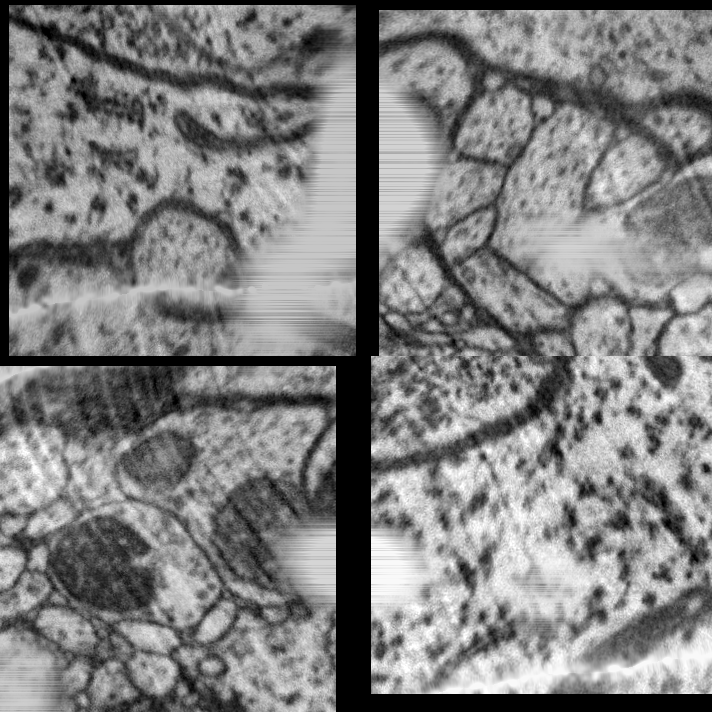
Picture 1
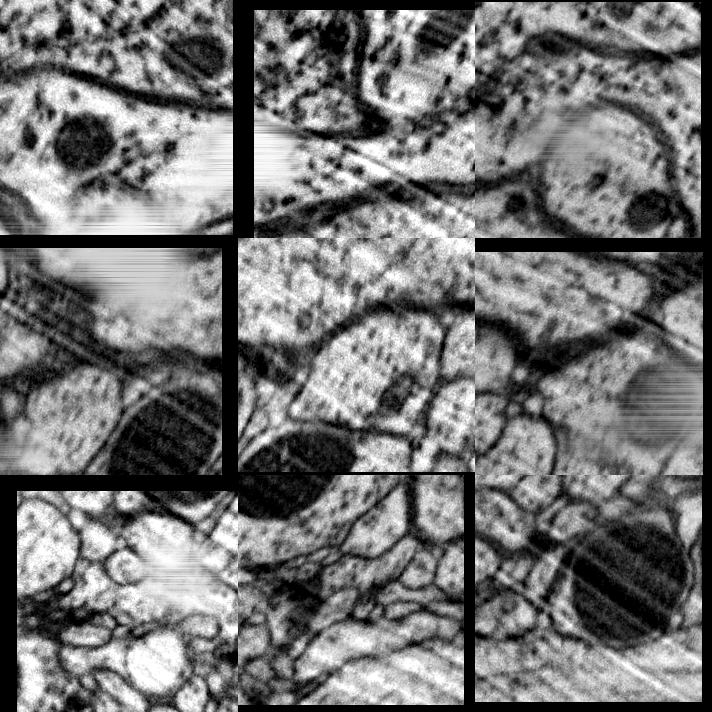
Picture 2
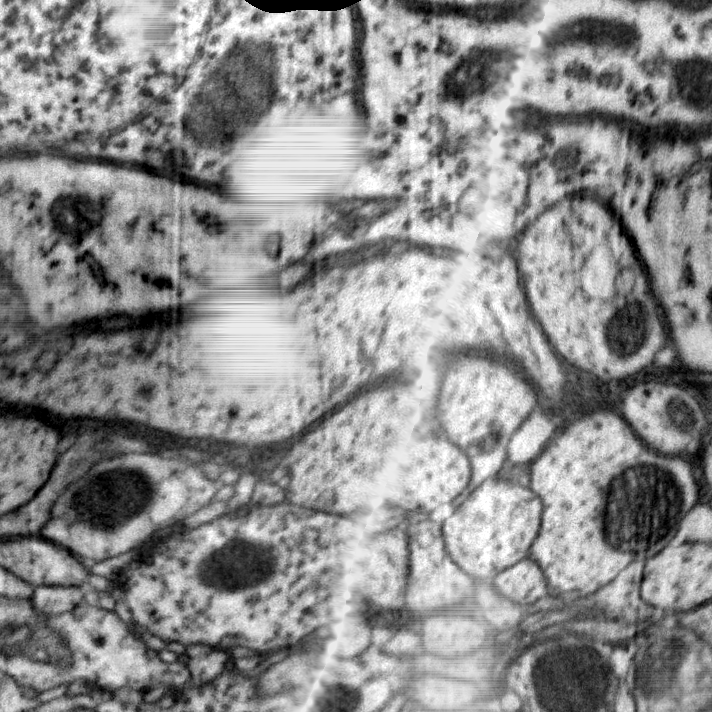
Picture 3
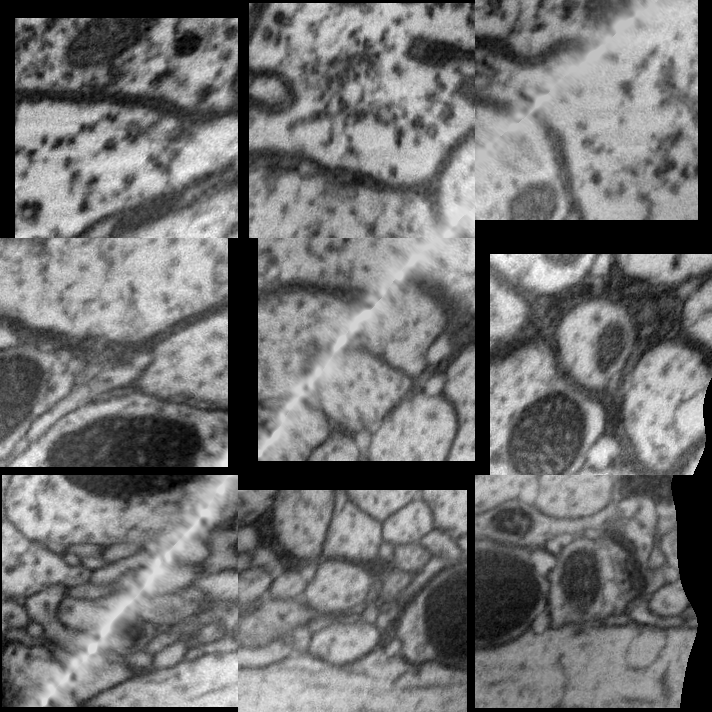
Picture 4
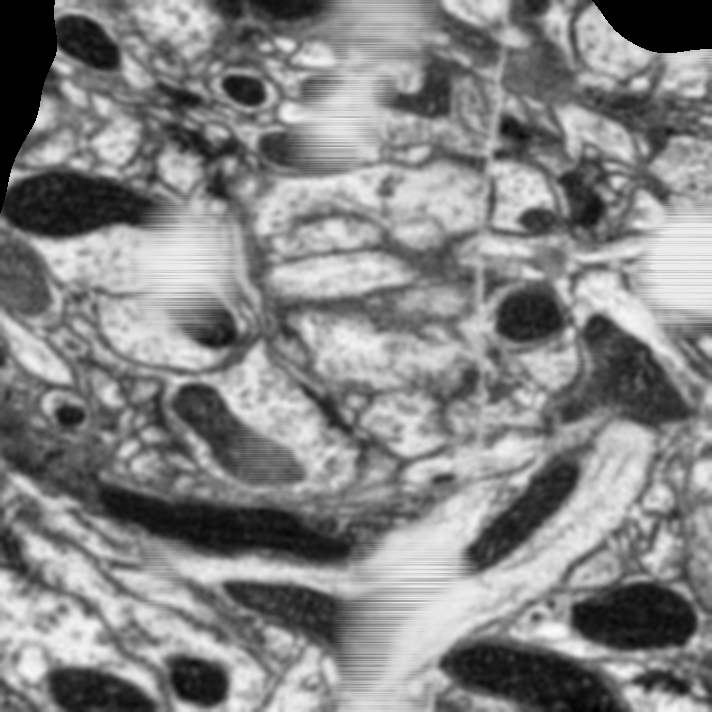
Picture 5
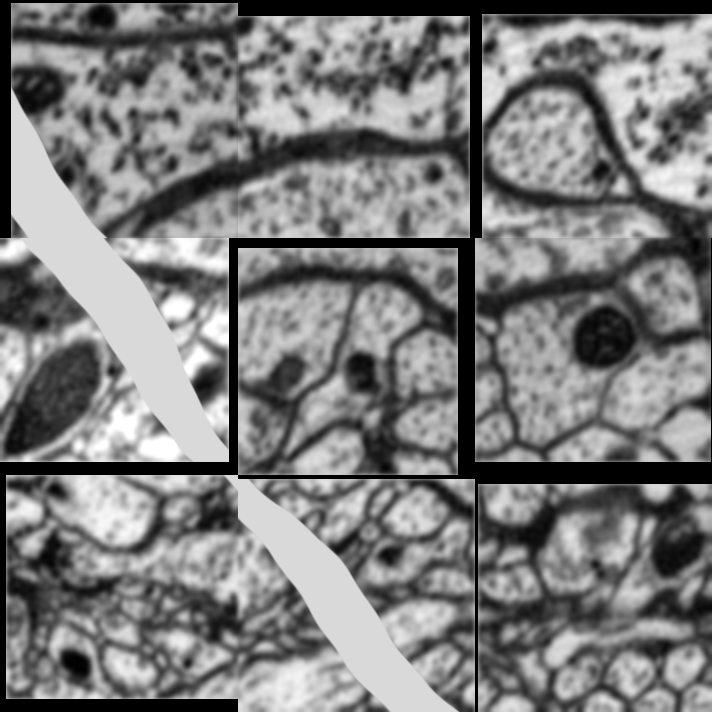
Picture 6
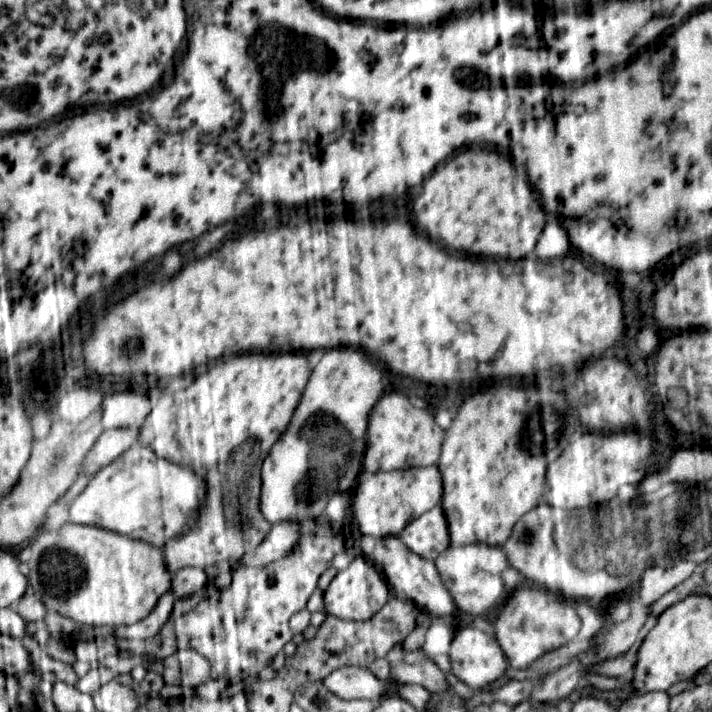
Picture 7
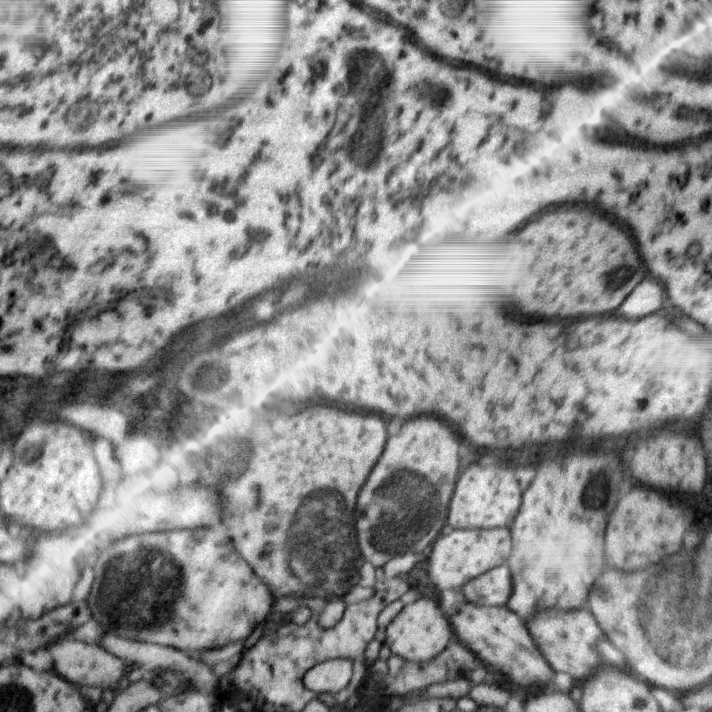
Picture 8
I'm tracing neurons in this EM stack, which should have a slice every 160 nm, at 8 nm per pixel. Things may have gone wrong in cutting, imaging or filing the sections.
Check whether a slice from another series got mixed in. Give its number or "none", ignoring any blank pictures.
5

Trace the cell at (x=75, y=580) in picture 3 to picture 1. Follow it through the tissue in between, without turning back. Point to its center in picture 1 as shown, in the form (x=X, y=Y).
(x=139, y=562)

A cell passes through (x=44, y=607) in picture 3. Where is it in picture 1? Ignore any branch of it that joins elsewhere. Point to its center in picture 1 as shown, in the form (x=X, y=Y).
(x=8, y=564)

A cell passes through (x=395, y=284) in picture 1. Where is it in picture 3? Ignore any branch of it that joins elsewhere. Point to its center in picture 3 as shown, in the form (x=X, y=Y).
(x=447, y=634)

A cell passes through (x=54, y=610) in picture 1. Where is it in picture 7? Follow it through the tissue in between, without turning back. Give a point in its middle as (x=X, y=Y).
(x=6, y=654)

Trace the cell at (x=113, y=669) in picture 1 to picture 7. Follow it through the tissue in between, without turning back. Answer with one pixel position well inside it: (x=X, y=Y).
(x=64, y=697)

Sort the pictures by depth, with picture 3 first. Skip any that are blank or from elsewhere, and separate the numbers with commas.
3, 4, 2, 6, 7, 8, 1

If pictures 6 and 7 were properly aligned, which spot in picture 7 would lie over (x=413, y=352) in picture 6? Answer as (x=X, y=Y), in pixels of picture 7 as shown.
(x=376, y=415)

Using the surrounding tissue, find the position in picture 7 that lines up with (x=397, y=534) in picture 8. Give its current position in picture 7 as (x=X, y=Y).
(x=319, y=489)

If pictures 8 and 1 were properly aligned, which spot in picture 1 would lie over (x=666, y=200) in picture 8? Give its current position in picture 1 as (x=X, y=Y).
(x=250, y=196)

